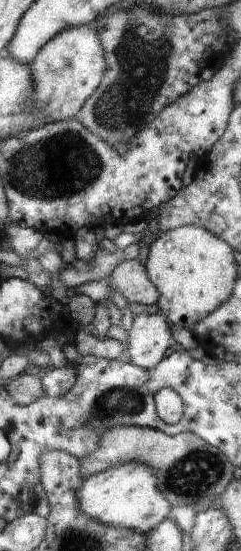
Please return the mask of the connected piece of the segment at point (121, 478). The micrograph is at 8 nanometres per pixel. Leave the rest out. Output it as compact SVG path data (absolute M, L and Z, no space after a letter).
M122 463L85 478L81 489L78 489L77 498L80 511L87 513L90 519L136 533L152 531L156 525L170 517L173 509L165 494L158 489L154 469L142 463Z

